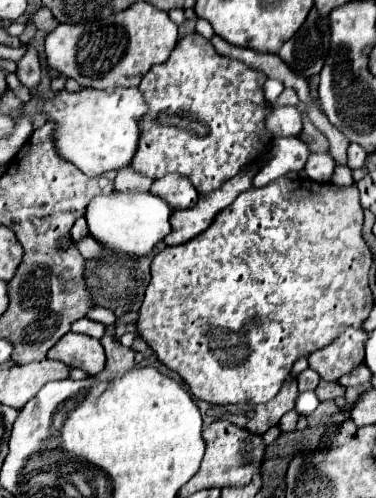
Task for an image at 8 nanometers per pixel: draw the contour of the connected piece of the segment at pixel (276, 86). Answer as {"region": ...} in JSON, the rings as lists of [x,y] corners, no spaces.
{"region":[[[268,78],[266,84],[264,84],[264,96],[266,96],[266,100],[268,100],[270,104],[276,102],[276,98],[280,96],[282,90],[284,90],[284,84],[282,84],[280,80],[272,80],[272,78]]]}

